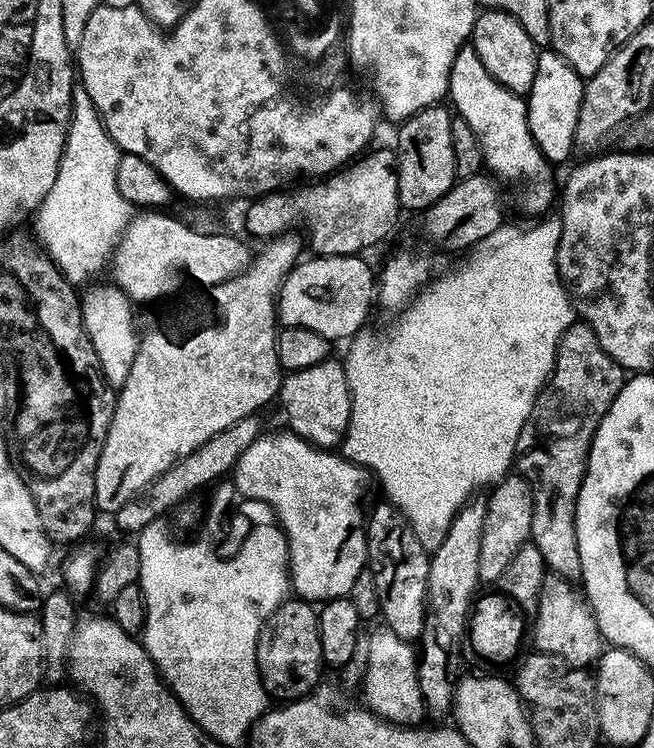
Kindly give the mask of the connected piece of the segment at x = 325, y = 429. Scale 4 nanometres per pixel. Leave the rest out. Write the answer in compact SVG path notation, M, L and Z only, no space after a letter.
M329 358L318 362L318 366L287 373L280 381L278 404L284 407L287 427L309 444L325 450L343 445L352 422L352 395L339 359Z

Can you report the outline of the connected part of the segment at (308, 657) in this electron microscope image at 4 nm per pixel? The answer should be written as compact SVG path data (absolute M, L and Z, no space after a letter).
M289 598L264 621L264 627L260 629L260 637L256 639L256 665L260 671L260 680L264 683L264 688L275 699L277 696L277 701L295 702L301 696L307 696L309 692L316 691L321 683L320 671L325 671L326 665L320 641L320 618L317 609L309 601Z

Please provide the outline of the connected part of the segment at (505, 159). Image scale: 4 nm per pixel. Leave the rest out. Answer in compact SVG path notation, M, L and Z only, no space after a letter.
M471 46L458 50L450 66L446 96L449 101L452 99L451 107L455 115L459 119L461 116L468 123L469 130L476 135L476 140L484 151L484 160L488 163L487 171L501 181L509 180L512 184L520 184L517 206L526 215L532 216L528 218L543 217L547 213L544 211L551 204L553 207L558 188L557 185L556 188L552 185L553 165L542 155L528 129L528 106L525 97L506 90L506 86L497 82L486 70L486 66L482 66L482 58L478 58Z

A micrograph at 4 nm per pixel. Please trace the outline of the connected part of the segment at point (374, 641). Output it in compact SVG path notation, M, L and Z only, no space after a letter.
M381 630L381 632L371 633L368 636L370 642L370 662L362 681L362 696L366 701L369 696L372 698L366 702L367 707L375 712L382 720L387 720L396 726L416 726L420 719L425 719L426 709L424 699L418 686L416 677L417 653L411 643L399 640L393 632Z

